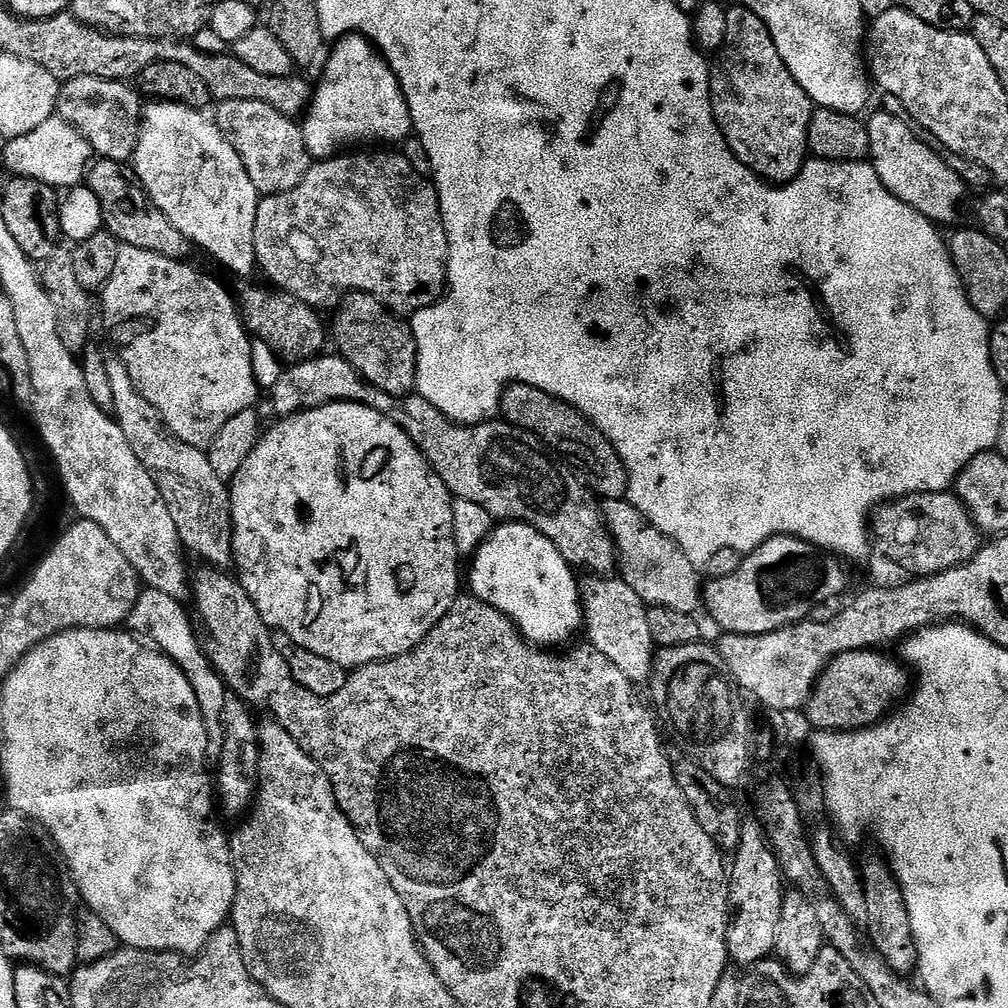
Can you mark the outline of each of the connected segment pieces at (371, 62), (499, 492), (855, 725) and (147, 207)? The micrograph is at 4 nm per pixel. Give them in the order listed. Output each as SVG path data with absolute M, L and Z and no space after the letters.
M353 34L341 36L335 41L333 48L336 49L327 53L326 63L323 65L324 77L321 78L320 84L318 80L315 85L312 102L302 120L306 150L311 154L313 161L329 160L332 156L341 155L347 149L344 148L347 144L396 146L399 140L411 137L412 115L408 109L408 100L404 97L404 91L394 70L390 70L383 56L377 52L376 45L370 43L365 36Z
M321 354L315 356L312 360L306 360L299 364L294 364L285 367L281 371L278 382L270 390L270 401L276 411L276 416L283 418L285 416L293 416L296 412L303 412L306 408L321 408L327 404L365 404L370 406L374 410L378 410L382 414L386 414L394 421L398 426L402 426L402 430L406 430L406 434L410 434L410 438L420 448L422 455L428 459L428 464L438 474L438 478L442 478L442 482L447 486L448 491L452 493L455 499L466 499L468 502L477 503L478 506L482 506L483 510L489 512L489 514L500 522L523 522L529 524L534 530L538 530L546 538L550 538L550 542L554 542L554 546L558 546L558 550L562 554L562 558L566 558L566 562L572 565L573 569L581 570L580 568L589 568L588 572L595 574L597 577L607 577L609 574L615 573L618 568L618 553L616 550L616 543L612 541L612 535L608 529L608 524L604 520L604 510L601 501L598 499L595 492L588 487L587 483L583 479L579 480L576 477L576 472L571 468L568 463L565 462L557 453L553 452L544 441L539 440L533 432L524 432L520 428L515 428L514 425L507 422L485 422L483 424L456 424L453 420L447 420L441 412L439 412L434 406L430 406L430 402L426 402L419 396L419 394L413 394L406 397L391 396L386 394L382 390L378 390L373 384L368 384L363 378L352 369L352 363L349 360L344 359L339 354Z
M854 650L834 657L825 666L806 709L806 715L813 724L813 729L822 732L857 732L869 728L872 724L879 724L897 705L907 701L914 684L913 673L899 659L891 660L884 655L888 654L880 650Z
M97 159L86 173L87 191L93 192L101 202L104 215L103 227L121 245L138 246L154 254L162 254L171 260L187 261L188 255L194 252L194 245L185 238L182 230L152 205L139 183L134 182L134 172L127 163L119 160Z

